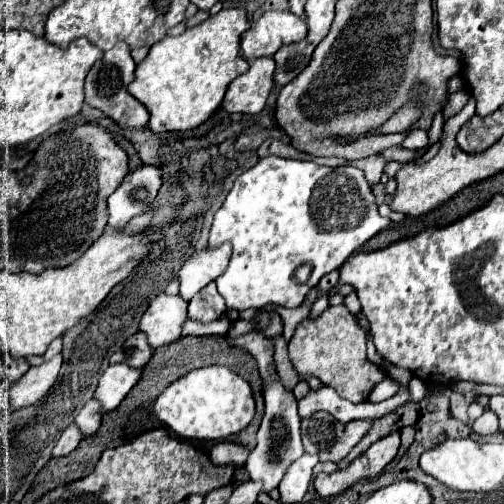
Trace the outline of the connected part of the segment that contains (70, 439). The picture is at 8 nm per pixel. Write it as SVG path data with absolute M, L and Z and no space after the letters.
M69 424L69 426L61 432L59 442L55 444L53 456L57 456L57 458L59 458L59 456L67 456L69 452L73 452L73 450L79 446L81 438L83 438L83 434L81 434L79 426L77 426L77 424Z

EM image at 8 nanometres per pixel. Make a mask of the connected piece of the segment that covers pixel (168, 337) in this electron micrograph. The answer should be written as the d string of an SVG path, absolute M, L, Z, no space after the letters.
M157 294L145 314L141 316L139 330L147 334L151 348L175 342L181 336L181 326L187 316L187 300L179 294Z

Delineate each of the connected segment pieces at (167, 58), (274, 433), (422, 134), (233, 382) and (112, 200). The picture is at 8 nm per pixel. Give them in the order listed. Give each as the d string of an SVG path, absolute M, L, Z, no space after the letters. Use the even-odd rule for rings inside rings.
M223 8L219 14L207 18L205 22L187 28L179 36L165 36L163 40L155 42L147 54L147 58L135 68L135 80L129 84L129 94L133 94L141 104L147 106L151 120L149 120L149 130L153 132L183 132L197 128L203 124L223 102L227 86L241 76L247 68L249 62L239 54L239 44L243 32L249 30L249 20L247 20L247 10L245 8Z
M275 370L271 372L269 380L263 382L263 398L265 398L265 414L261 420L261 428L257 432L257 446L251 450L245 466L251 474L251 480L261 480L263 492L271 492L275 486L279 486L289 464L301 458L305 450L303 450L301 432L299 432L301 418L297 414L297 398L293 396L291 390L283 386Z
M413 129L411 132L409 132L409 134L407 134L405 140L402 143L402 146L410 150L417 150L426 147L427 144L427 132L420 129Z
M207 366L191 370L167 386L153 408L157 420L169 426L181 438L221 440L243 430L251 422L255 414L255 400L251 386L239 374L225 366Z
M141 164L139 168L127 172L119 188L107 198L107 228L123 228L133 216L141 214L155 200L161 182L161 170L153 164Z

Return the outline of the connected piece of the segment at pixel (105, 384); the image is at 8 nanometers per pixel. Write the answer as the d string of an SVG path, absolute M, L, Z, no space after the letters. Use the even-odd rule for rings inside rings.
M125 364L109 366L99 380L95 398L103 404L105 412L115 410L123 402L123 398L131 392L131 388L139 382L139 378L141 378L141 370L133 370L133 366L125 366Z

